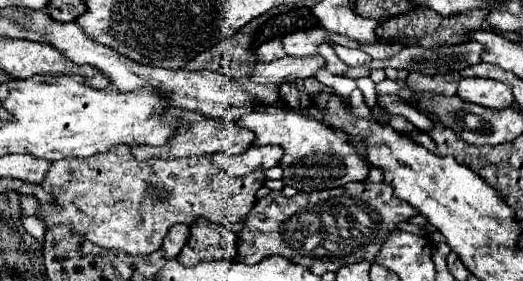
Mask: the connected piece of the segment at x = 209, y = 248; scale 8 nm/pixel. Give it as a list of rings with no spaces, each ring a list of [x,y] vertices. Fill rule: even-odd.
[[[197,218],[191,224],[189,240],[183,246],[177,260],[183,264],[197,264],[203,260],[235,260],[237,258],[237,236],[233,230]]]

